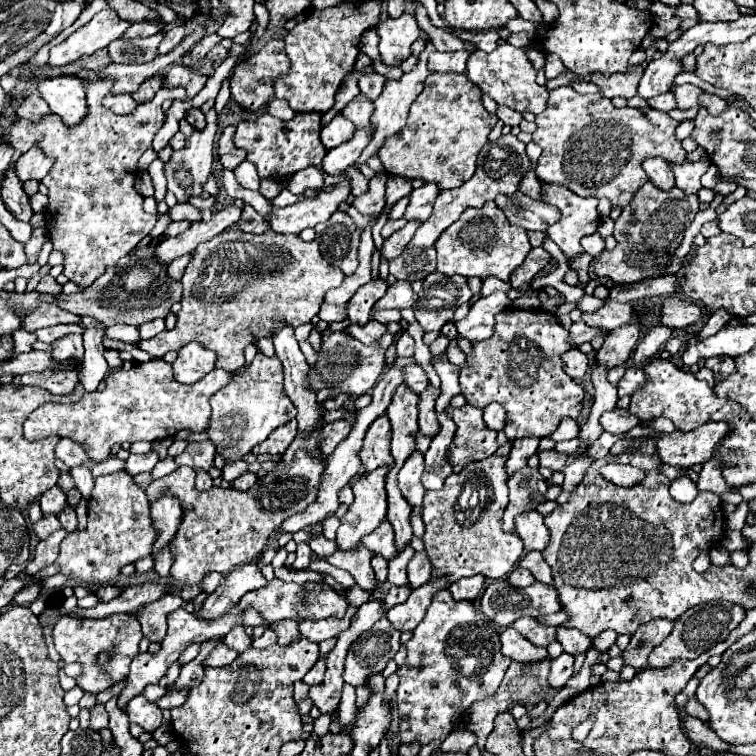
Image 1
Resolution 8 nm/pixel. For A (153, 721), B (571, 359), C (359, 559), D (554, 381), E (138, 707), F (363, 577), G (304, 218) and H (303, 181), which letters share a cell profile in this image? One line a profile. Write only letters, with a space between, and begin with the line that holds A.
A E
B
C F
D
G
H

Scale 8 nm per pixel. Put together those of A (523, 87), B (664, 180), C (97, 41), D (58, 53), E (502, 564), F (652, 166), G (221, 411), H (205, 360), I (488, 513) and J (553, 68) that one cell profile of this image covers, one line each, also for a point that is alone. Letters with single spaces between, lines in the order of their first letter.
A
B F
C D
E I
G
H
J

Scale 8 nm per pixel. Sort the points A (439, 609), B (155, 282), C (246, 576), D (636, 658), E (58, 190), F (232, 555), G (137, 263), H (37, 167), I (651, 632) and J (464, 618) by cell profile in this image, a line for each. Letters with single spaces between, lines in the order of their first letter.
A J
B G
C
D I
E
F
H

